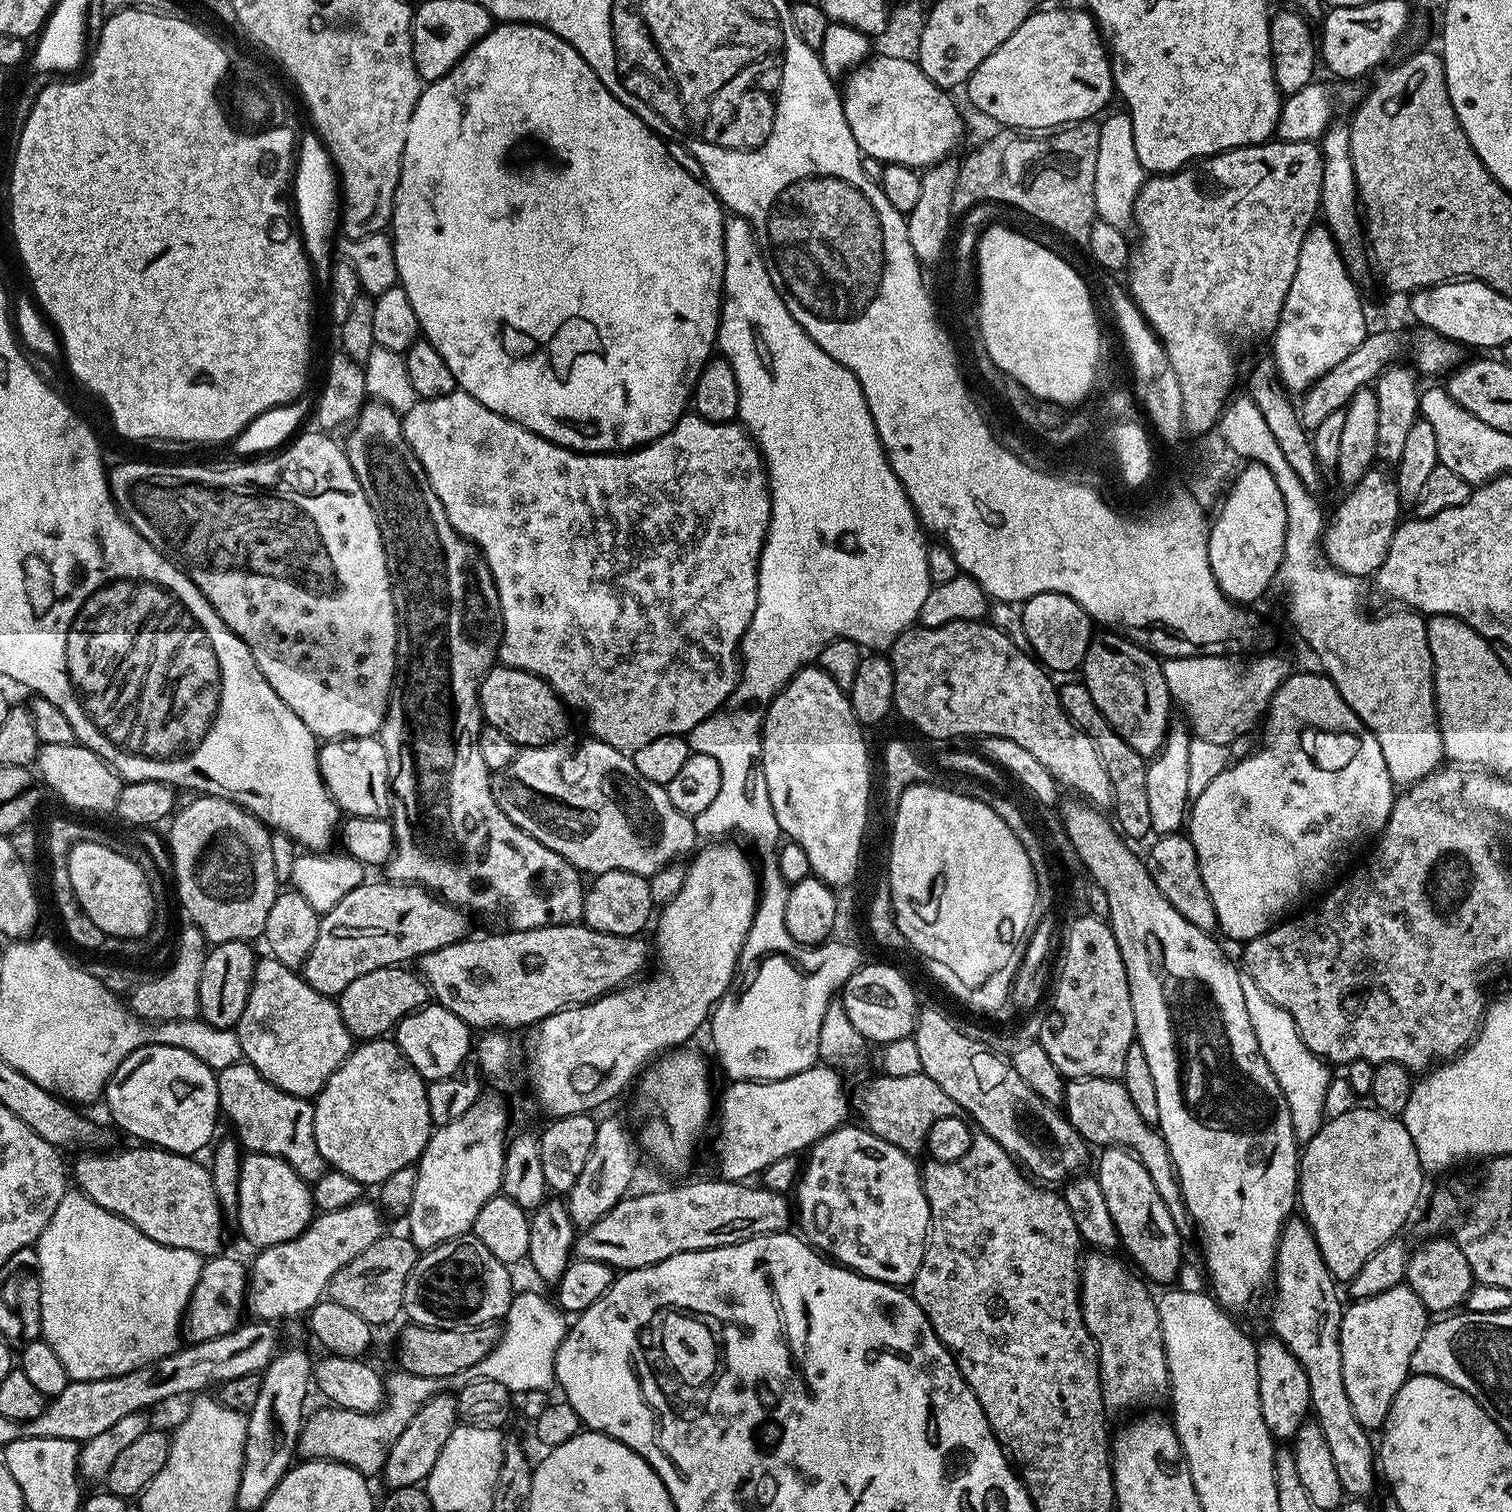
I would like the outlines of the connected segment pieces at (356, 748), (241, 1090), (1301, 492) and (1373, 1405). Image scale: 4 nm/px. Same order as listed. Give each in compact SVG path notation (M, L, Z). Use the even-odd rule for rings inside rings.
M350 736L338 740L321 743L318 748L320 757L320 776L332 795L332 800L341 813L348 816L369 816L370 818L384 818L389 814L392 804L394 808L394 793L388 774L388 759L382 742L376 736Z
M247 1062L226 1066L216 1072L220 1111L236 1127L234 1136L249 1153L261 1152L286 1161L304 1180L322 1178L326 1165L314 1138L314 1107L305 1097L286 1094L266 1082L258 1070Z
M1249 396L1231 399L1221 413L1216 430L1217 433L1220 432L1225 444L1236 455L1246 458L1245 461L1262 464L1271 470L1272 477L1278 483L1278 490L1282 491L1283 504L1286 506L1287 526L1283 544L1284 556L1292 556L1292 560L1312 560L1312 564L1316 564L1316 556L1320 556L1320 564L1329 564L1322 543L1326 527L1326 514L1324 516L1322 506L1317 500L1319 497L1307 490L1304 482L1300 480L1300 476L1287 461L1254 401ZM1312 544L1317 544L1316 556L1312 556L1312 552L1304 552L1304 548L1312 548Z
M1407 1286L1391 1288L1349 1305L1344 1308L1340 1323L1342 1382L1346 1382L1350 1406L1354 1406L1354 1418L1363 1428L1380 1430L1398 1390L1412 1372L1410 1357L1428 1329L1430 1312Z

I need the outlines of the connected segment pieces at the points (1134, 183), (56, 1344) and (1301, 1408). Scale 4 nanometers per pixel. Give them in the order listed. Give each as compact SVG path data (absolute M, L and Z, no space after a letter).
M1119 111L1108 121L1103 121L1100 129L1098 166L1094 174L1094 198L1097 217L1103 223L1124 230L1132 220L1132 211L1138 208L1140 187L1144 184L1146 173L1138 162L1138 150L1134 150L1132 119L1128 117L1127 111Z
M65 1191L62 1202L58 1202L58 1210L54 1210L54 1218L50 1218L50 1222L44 1227L39 1240L34 1245L36 1267L40 1278L40 1334L50 1346L50 1350L54 1350L54 1354L58 1354L62 1366L66 1366L69 1381L101 1380L111 1376L121 1376L177 1351L178 1345L181 1343L181 1341L179 1342L180 1336L182 1340L182 1321L188 1310L188 1300L192 1297L192 1291L200 1277L202 1257L194 1250L162 1246L158 1242L154 1242L154 1238L146 1238L146 1234L142 1234L142 1230L138 1230L128 1220L116 1216L110 1210L98 1206L98 1202L85 1196L83 1191L72 1191Z
M1275 1338L1259 1341L1256 1344L1258 1358L1258 1398L1262 1406L1262 1422L1277 1441L1288 1442L1296 1435L1310 1416L1312 1399L1310 1382L1306 1382L1306 1370L1294 1358L1291 1350L1282 1341Z

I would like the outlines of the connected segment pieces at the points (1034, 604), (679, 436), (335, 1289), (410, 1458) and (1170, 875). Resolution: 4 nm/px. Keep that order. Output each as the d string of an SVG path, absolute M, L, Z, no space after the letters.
M1057 592L1034 594L1034 598L1023 601L1020 617L1026 630L1028 648L1049 673L1072 672L1075 668L1077 671L1083 665L1088 644L1094 635L1094 624L1078 602Z
M455 391L446 394L442 398L433 400L420 400L410 409L403 413L402 423L404 426L404 437L406 442L414 450L414 454L420 459L420 465L424 468L424 473L428 476L430 486L434 494L442 502L446 510L446 518L454 526L454 530L460 533L465 540L472 541L480 549L484 560L488 563L488 569L492 572L492 577L498 590L500 599L500 615L504 622L504 631L500 637L500 650L498 660L503 667L520 668L523 672L532 672L550 685L556 695L564 701L565 705L581 708L588 712L588 728L595 739L606 742L614 746L619 752L634 753L638 746L646 746L646 742L654 742L654 738L663 736L684 736L692 732L698 722L705 720L710 714L714 714L730 698L730 694L736 689L738 679L738 649L741 640L744 639L744 631L750 626L750 618L754 618L754 610L758 602L758 576L760 574L760 551L764 549L764 539L768 536L768 523L772 517L772 498L768 494L768 473L764 467L760 450L756 446L756 441L748 435L747 431L739 423L725 422L716 424L712 420L704 420L695 414L685 414L680 417L680 421L675 424L670 431L662 438L658 438L652 444L645 444L643 448L635 450L620 450L615 454L585 454L573 452L570 448L564 448L561 444L550 442L530 430L526 430L521 424L516 424L512 420L507 420L505 416L494 414L494 410L486 410L478 398L474 398L469 392Z
M380 1235L373 1244L366 1246L366 1250L362 1250L362 1254L358 1254L358 1258L346 1262L346 1266L334 1274L326 1293L327 1299L354 1310L354 1314L366 1318L366 1322L373 1326L388 1324L396 1315L401 1315L406 1282L418 1259L418 1250L407 1235L388 1235Z
M448 1392L439 1393L422 1405L387 1454L387 1460L380 1475L387 1489L416 1486L427 1479L430 1470L438 1460L442 1446L446 1444L446 1440L450 1438L455 1428L458 1418L456 1412L455 1395Z
M1184 834L1170 836L1156 836L1153 839L1152 849L1146 855L1148 872L1152 875L1154 886L1162 890L1166 902L1186 918L1198 930L1209 934L1217 931L1216 911L1214 902L1210 902L1210 890L1206 890L1206 882L1202 882L1202 870L1198 866L1198 854L1194 850L1191 839Z

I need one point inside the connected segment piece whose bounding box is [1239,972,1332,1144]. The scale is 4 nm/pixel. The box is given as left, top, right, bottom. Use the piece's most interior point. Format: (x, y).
(1304, 1077)

